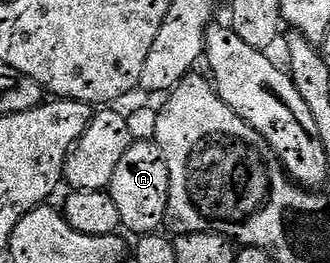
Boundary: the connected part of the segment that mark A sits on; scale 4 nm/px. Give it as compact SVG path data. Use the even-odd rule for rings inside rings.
M135 141L128 149L128 153L124 153L108 190L112 201L116 201L122 227L130 230L131 236L153 235L163 230L167 222L170 178L168 161L164 161L164 153L160 153L157 143Z

